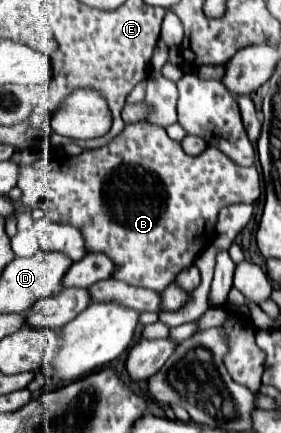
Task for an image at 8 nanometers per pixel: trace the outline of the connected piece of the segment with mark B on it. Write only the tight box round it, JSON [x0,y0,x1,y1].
[18,122,262,290]

